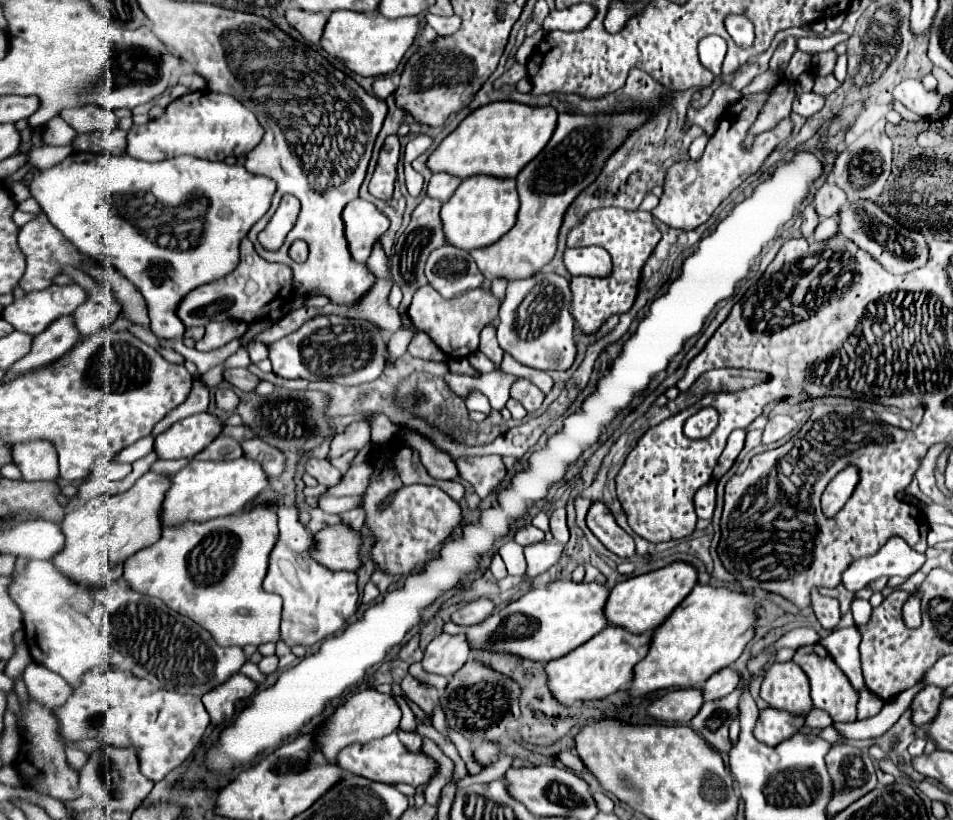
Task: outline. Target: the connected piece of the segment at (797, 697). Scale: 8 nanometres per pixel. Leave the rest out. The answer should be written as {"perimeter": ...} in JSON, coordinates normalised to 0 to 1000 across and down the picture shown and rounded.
{"perimeter":[[[832,805],[813,807],[799,834],[799,851],[807,861],[832,871],[847,871],[853,859],[849,849],[849,827]]]}

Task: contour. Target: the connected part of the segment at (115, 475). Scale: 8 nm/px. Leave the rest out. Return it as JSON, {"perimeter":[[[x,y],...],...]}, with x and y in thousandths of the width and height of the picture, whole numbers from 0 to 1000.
{"perimeter":[[[119,563],[119,566],[112,571],[112,583],[116,583],[116,585],[127,585],[127,583],[131,583],[135,576],[137,576],[137,566]]]}

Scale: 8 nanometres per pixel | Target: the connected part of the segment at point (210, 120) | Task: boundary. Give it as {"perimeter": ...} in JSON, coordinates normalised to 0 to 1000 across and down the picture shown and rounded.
{"perimeter":[[[209,110],[182,122],[167,146],[140,154],[133,163],[133,188],[152,198],[167,198],[190,188],[217,195],[236,195],[238,190],[251,193],[274,173],[276,161],[268,139],[253,129],[244,117]]]}

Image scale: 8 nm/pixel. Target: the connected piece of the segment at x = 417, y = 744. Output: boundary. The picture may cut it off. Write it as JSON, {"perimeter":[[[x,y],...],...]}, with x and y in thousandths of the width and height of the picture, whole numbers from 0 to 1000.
{"perimeter":[[[417,890],[419,893],[419,900],[423,902],[423,907],[425,907],[425,912],[429,915],[429,917],[435,917],[435,920],[440,920],[442,917],[442,898],[440,895],[429,895],[429,893],[421,893],[421,890]]]}

